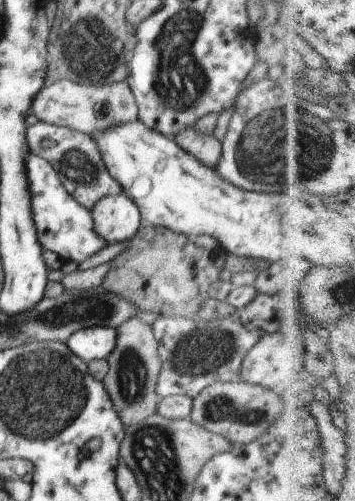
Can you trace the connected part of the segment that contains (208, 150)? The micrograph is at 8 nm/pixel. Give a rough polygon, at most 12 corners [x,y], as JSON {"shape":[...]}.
{"shape":[[195,124],[173,140],[207,167],[221,160],[220,141]]}

